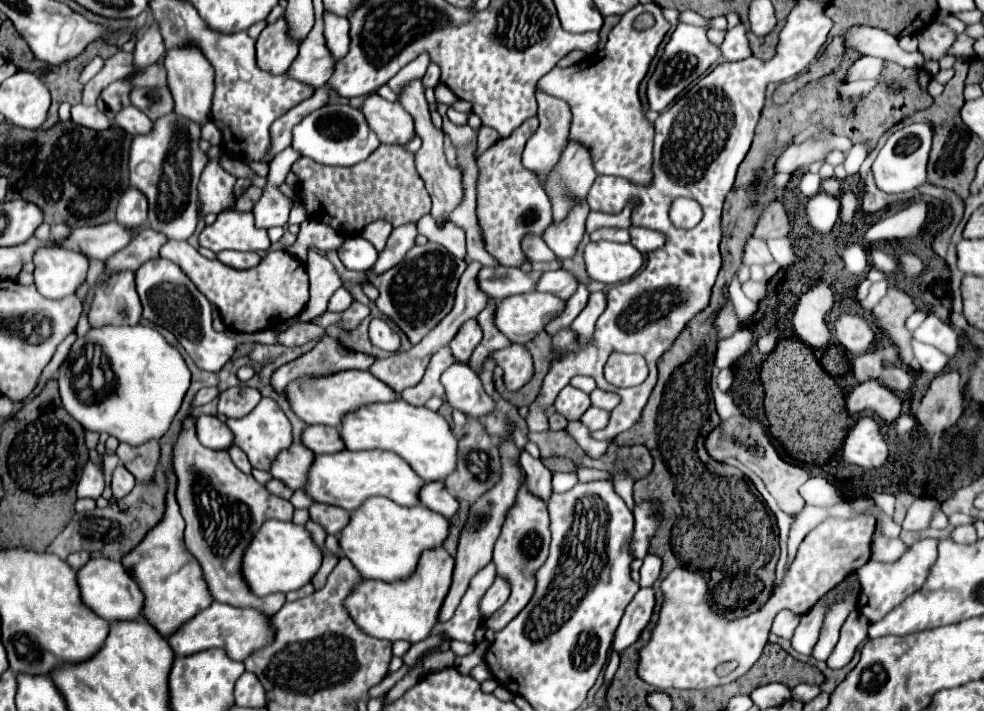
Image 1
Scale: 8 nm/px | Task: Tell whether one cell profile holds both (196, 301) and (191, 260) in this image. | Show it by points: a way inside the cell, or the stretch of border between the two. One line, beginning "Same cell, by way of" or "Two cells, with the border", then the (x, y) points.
Two cells, with the border (159, 257), (175, 262), (213, 305)

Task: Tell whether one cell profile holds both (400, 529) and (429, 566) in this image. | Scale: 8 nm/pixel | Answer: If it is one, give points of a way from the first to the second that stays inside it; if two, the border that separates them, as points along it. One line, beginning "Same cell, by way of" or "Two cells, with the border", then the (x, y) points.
Two cells, with the border (363, 579), (383, 580), (384, 582), (403, 580), (416, 571), (416, 566), (419, 564), (422, 552), (428, 551), (430, 548), (442, 547)

